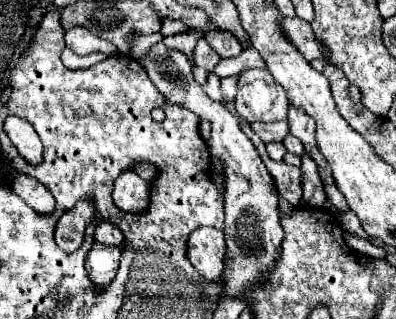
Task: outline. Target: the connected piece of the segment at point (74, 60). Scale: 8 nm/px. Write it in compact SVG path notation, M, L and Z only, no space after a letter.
M68 48L62 52L62 62L64 62L64 66L66 66L66 68L72 68L72 70L74 70L74 68L92 66L92 64L101 62L107 57L104 52L92 52L92 54L88 54L88 56L78 56L78 54L74 54L74 52L68 50Z

